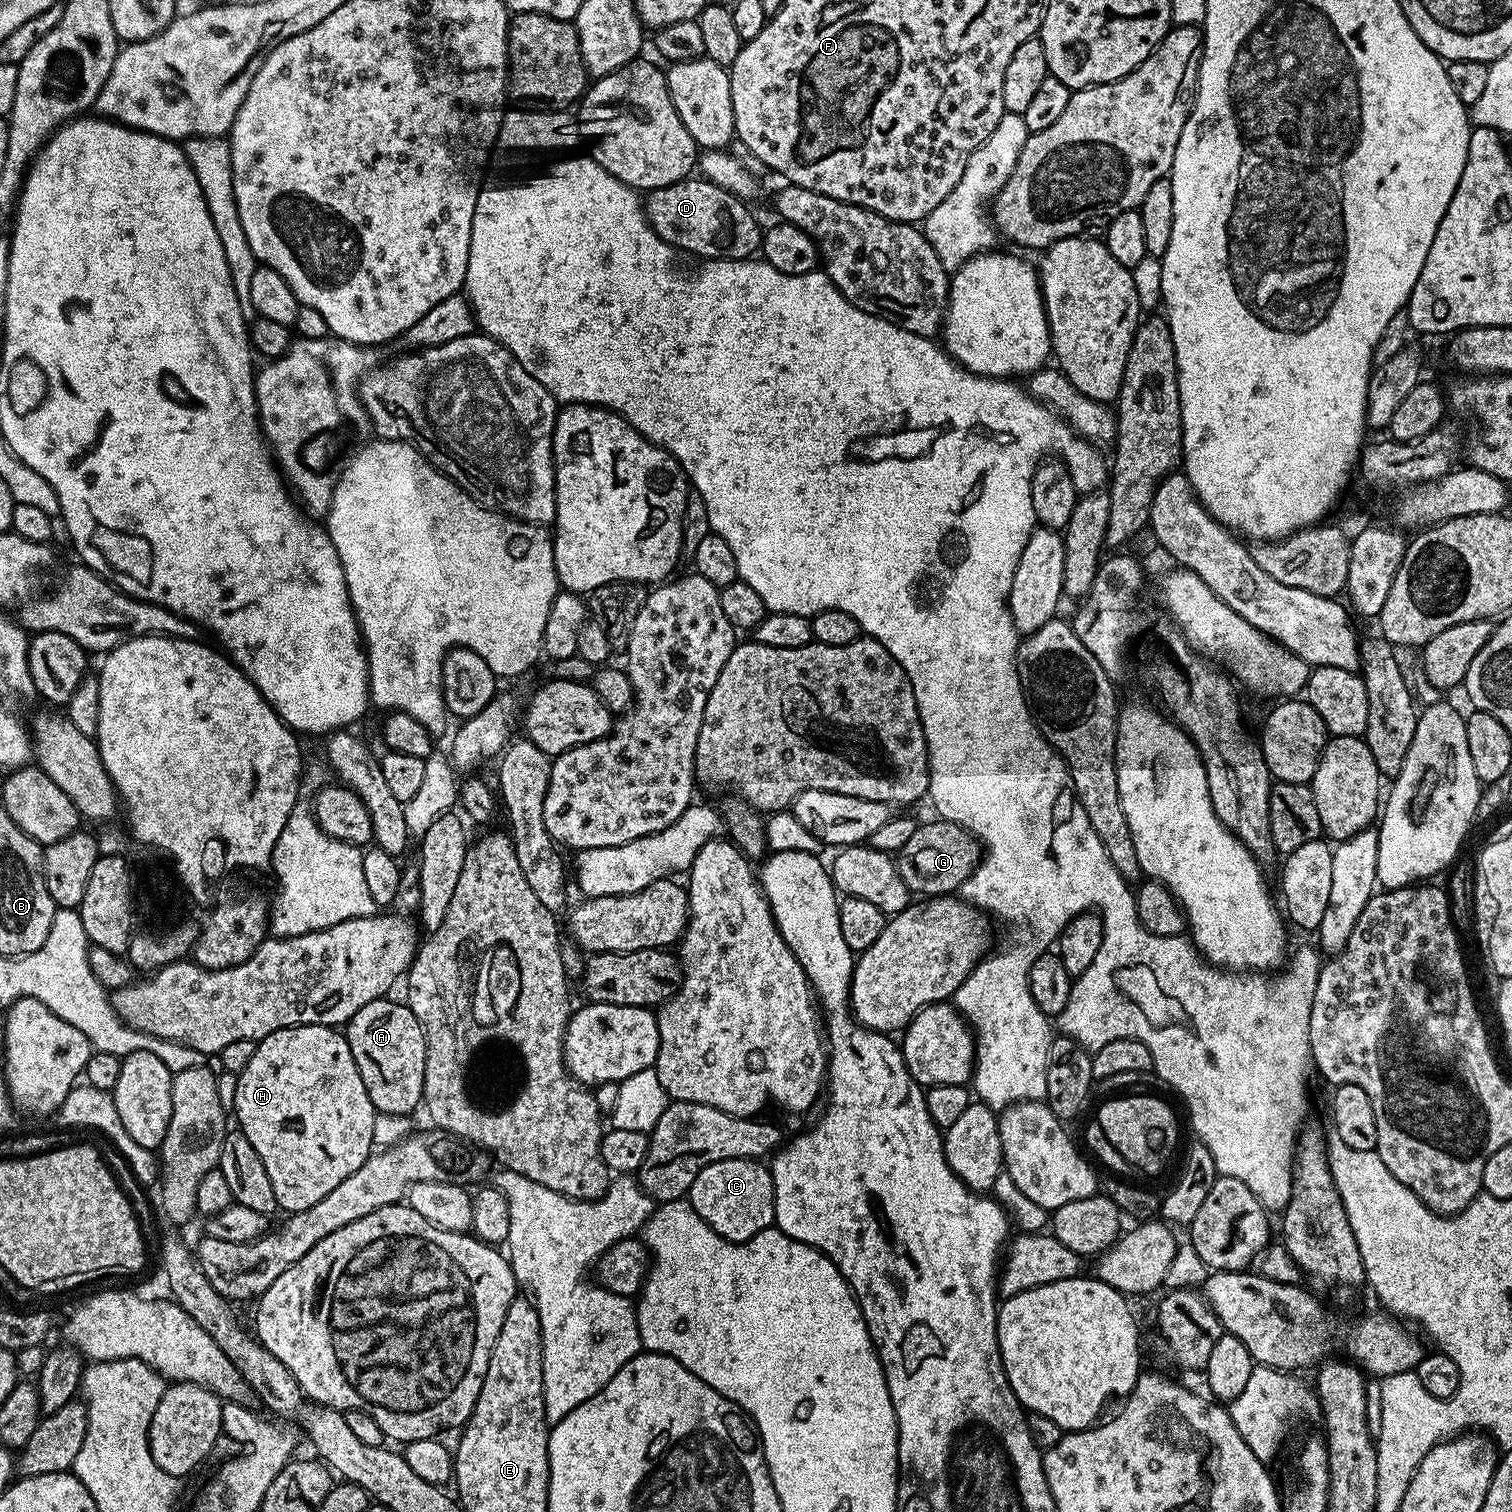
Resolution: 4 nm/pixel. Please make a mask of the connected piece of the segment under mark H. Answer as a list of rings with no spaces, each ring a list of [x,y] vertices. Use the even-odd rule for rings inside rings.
[[[300,1024],[297,1028],[280,1028],[274,1034],[270,1034],[265,1040],[259,1041],[254,1050],[254,1054],[249,1058],[249,1064],[240,1072],[237,1078],[236,1104],[234,1115],[238,1123],[239,1131],[250,1138],[250,1146],[258,1150],[258,1158],[262,1158],[262,1166],[266,1166],[266,1175],[270,1178],[270,1186],[274,1186],[274,1198],[276,1199],[277,1209],[291,1214],[310,1210],[314,1202],[322,1202],[338,1182],[346,1182],[362,1162],[371,1156],[374,1151],[372,1139],[374,1138],[374,1118],[377,1110],[370,1102],[370,1094],[366,1094],[366,1086],[362,1086],[362,1074],[358,1074],[358,1066],[354,1062],[354,1054],[348,1045],[348,1037],[343,1031],[327,1024]]]

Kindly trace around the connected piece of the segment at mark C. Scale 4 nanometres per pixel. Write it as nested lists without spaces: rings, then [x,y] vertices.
[[[719,1160],[706,1166],[706,1170],[694,1178],[686,1197],[696,1211],[695,1219],[735,1244],[773,1227],[776,1219],[774,1182],[771,1171],[762,1165],[760,1160]]]

